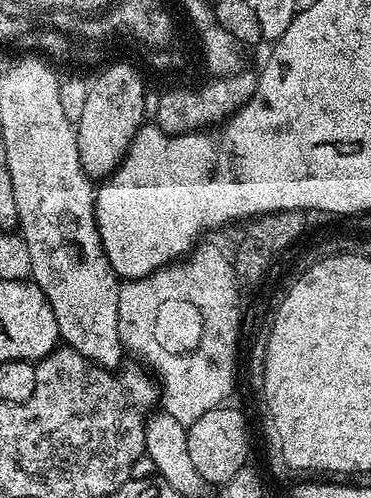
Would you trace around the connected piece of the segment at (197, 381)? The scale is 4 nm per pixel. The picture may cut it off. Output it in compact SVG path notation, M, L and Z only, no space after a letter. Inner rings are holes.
M206 243L191 250L187 267L183 269L180 259L144 277L124 280L119 286L117 315L123 348L157 374L162 412L177 419L177 423L191 426L205 412L222 406L235 389L239 289L232 258L228 254L226 257L217 246ZM171 289L175 291L175 299L169 299ZM189 293L193 293L193 299L189 299ZM179 299L193 301L201 307L197 311L203 315L181 317L181 313L167 309L167 303Z

